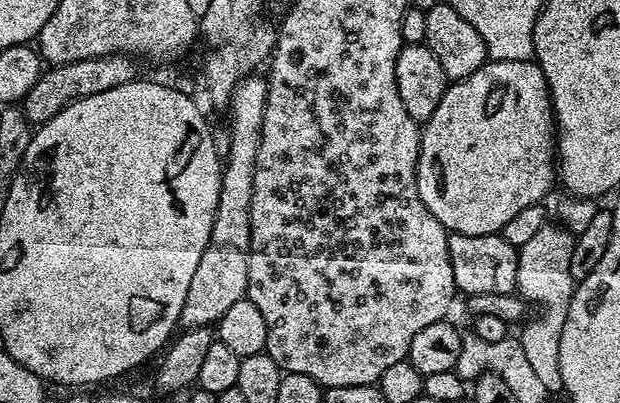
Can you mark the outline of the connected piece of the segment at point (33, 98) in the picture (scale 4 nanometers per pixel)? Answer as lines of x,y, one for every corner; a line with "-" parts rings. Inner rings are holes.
103,55
49,66
38,77
38,81
34,81
34,89
30,89
30,93
26,93
26,97
22,100
23,113
33,125
48,123
50,117
62,113
66,105
82,97
94,97
94,93
106,93
106,89
137,82
139,75
136,74
139,73
140,67
136,63
139,62
127,55

